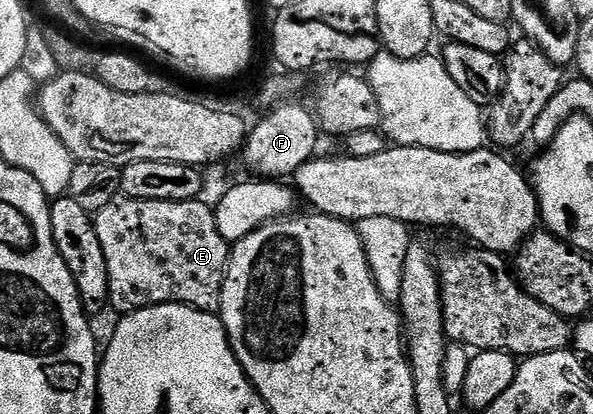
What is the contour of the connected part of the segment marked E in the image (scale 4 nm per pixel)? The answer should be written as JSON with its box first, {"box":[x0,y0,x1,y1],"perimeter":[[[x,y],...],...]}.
{"box":[94,196,230,315],"perimeter":[[[117,196],[106,204],[94,215],[98,240],[102,243],[102,253],[106,256],[106,272],[108,273],[108,301],[111,309],[117,310],[117,315],[133,314],[139,310],[145,310],[151,306],[165,306],[167,302],[179,302],[181,306],[189,306],[195,310],[201,310],[207,314],[219,311],[220,309],[220,289],[228,272],[228,256],[230,244],[218,232],[216,223],[216,212],[211,205],[207,206],[204,200],[194,202],[171,202],[170,200],[138,200],[137,198],[126,198]]]}

